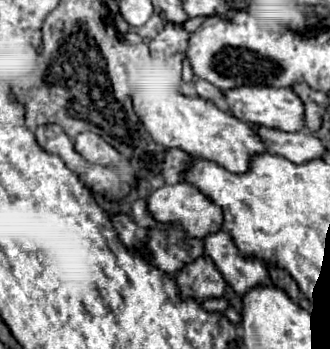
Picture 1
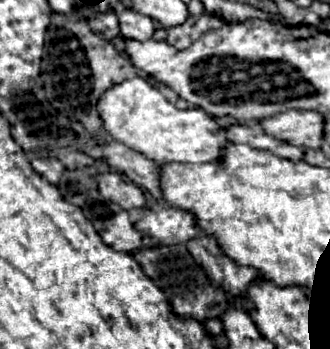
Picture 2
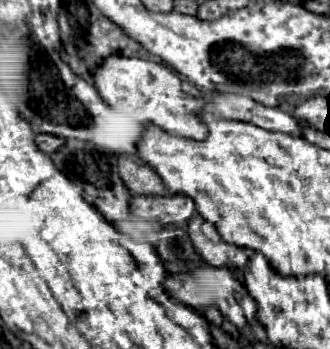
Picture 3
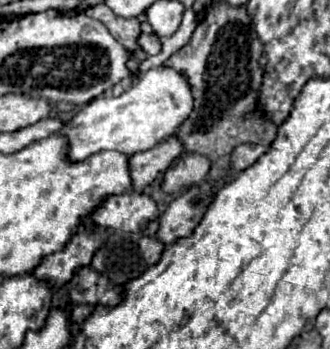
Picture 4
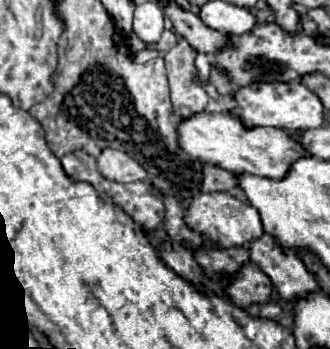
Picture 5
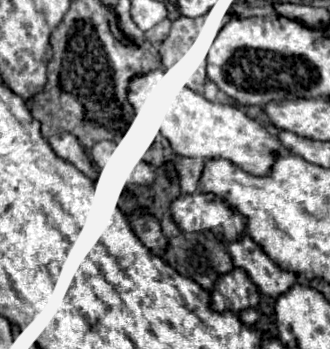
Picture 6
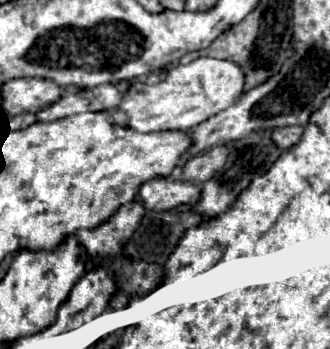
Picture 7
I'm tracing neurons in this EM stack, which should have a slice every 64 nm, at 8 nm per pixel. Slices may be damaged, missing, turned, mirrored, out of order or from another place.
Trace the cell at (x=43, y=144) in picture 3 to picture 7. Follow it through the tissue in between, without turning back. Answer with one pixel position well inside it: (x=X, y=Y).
(x=285, y=138)

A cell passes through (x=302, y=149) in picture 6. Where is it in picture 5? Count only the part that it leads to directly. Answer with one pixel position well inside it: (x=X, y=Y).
(x=326, y=144)

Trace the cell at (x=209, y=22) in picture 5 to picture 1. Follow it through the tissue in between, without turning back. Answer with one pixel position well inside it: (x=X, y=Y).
(x=199, y=0)

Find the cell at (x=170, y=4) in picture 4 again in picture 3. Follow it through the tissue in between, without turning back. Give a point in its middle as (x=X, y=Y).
(x=156, y=1)

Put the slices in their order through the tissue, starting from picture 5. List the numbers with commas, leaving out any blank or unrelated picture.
5, 1, 6, 4, 2, 7, 3

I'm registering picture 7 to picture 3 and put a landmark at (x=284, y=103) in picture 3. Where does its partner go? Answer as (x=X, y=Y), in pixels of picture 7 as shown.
(x=64, y=84)

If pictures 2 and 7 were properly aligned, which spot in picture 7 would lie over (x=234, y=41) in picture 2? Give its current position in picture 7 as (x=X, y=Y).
(x=98, y=6)

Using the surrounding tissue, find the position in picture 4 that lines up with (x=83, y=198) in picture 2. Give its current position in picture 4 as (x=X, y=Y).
(x=220, y=183)

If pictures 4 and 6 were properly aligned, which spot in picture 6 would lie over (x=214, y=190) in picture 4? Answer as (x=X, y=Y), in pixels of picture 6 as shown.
(x=91, y=179)

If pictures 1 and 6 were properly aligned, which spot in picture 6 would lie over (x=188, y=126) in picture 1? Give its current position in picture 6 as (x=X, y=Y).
(x=218, y=139)

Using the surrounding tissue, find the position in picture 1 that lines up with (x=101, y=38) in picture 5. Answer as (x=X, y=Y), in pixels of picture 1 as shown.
(x=87, y=18)

